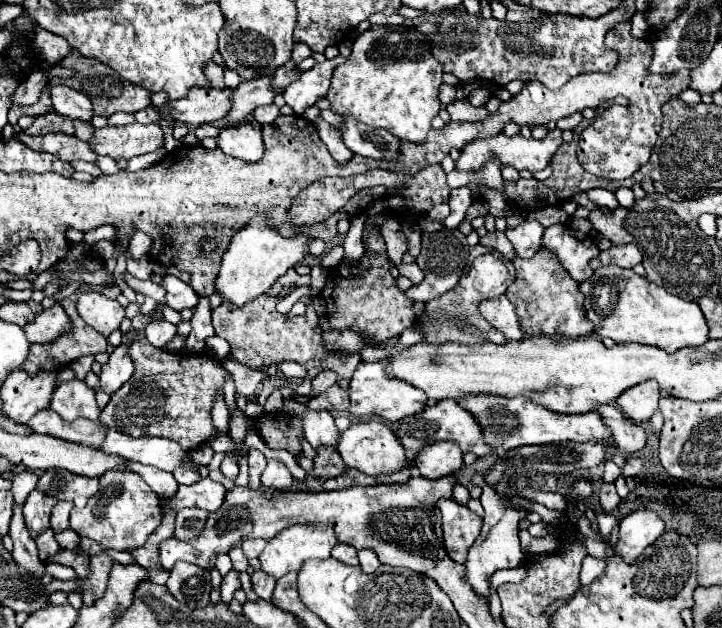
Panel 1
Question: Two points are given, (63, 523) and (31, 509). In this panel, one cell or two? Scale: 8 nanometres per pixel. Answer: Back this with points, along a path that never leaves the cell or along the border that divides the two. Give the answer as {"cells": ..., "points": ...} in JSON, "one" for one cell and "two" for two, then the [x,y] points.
{"cells":"two","points":[[50,528],[50,516],[53,507],[58,503],[58,500]]}

